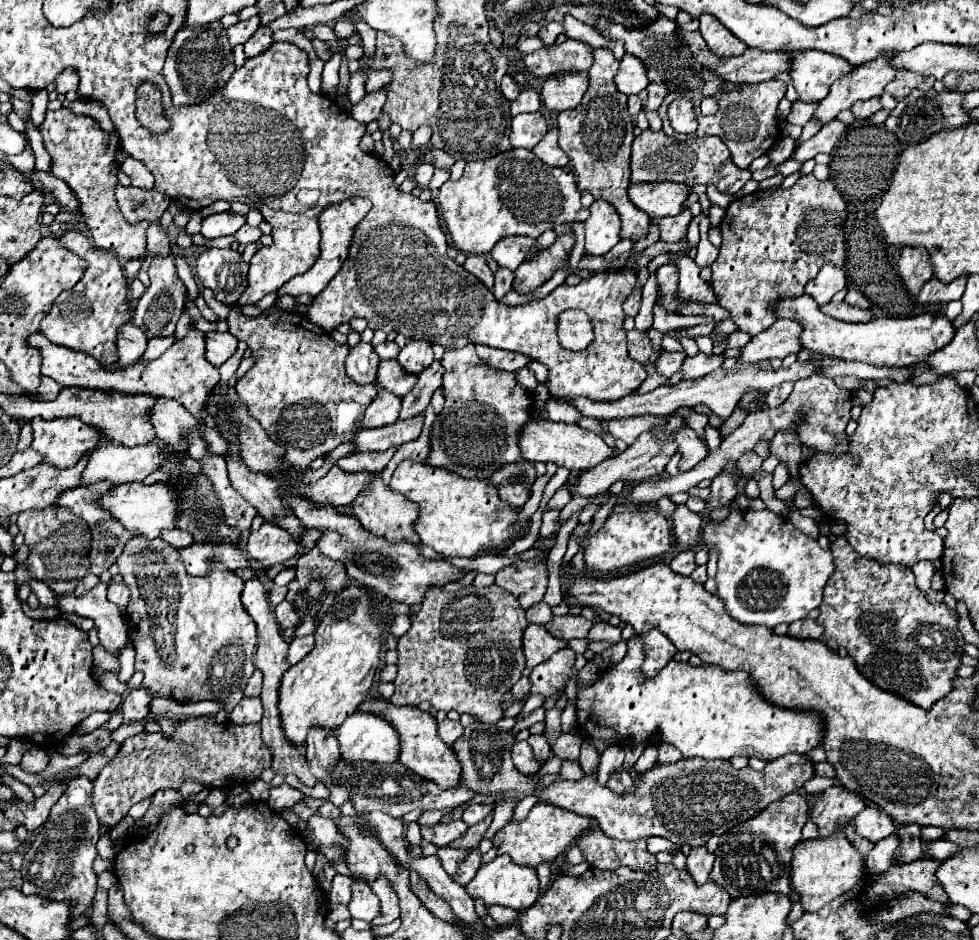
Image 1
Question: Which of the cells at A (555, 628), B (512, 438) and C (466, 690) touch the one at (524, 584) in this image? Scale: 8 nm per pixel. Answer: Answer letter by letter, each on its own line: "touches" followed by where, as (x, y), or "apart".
A: apart
B: apart
C: touches (511, 594)

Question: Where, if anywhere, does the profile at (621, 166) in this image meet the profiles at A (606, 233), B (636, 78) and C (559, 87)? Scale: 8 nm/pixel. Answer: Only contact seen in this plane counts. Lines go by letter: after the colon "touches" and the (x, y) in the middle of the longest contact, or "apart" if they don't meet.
A: touches (616, 212)
B: touches (614, 81)
C: touches (582, 95)

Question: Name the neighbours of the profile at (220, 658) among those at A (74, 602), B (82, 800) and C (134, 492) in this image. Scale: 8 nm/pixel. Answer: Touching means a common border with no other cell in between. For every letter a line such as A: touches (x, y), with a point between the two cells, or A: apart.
A: touches (128, 632)
B: apart
C: touches (147, 538)

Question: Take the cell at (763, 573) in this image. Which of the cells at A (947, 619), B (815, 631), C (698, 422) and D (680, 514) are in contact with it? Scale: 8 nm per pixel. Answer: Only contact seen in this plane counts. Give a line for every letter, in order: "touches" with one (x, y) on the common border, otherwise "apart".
A: touches (829, 578)
B: touches (797, 620)
C: apart
D: touches (701, 530)

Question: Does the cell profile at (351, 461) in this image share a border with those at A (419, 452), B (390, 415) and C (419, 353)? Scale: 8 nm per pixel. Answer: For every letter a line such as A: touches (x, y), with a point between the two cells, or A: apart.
A: touches (389, 460)
B: apart
C: apart

